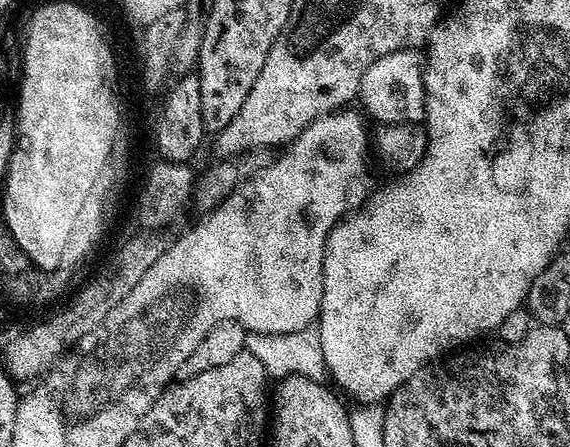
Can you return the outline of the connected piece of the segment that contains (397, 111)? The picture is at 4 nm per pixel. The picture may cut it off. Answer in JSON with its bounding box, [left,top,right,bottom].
[358,48,426,125]

